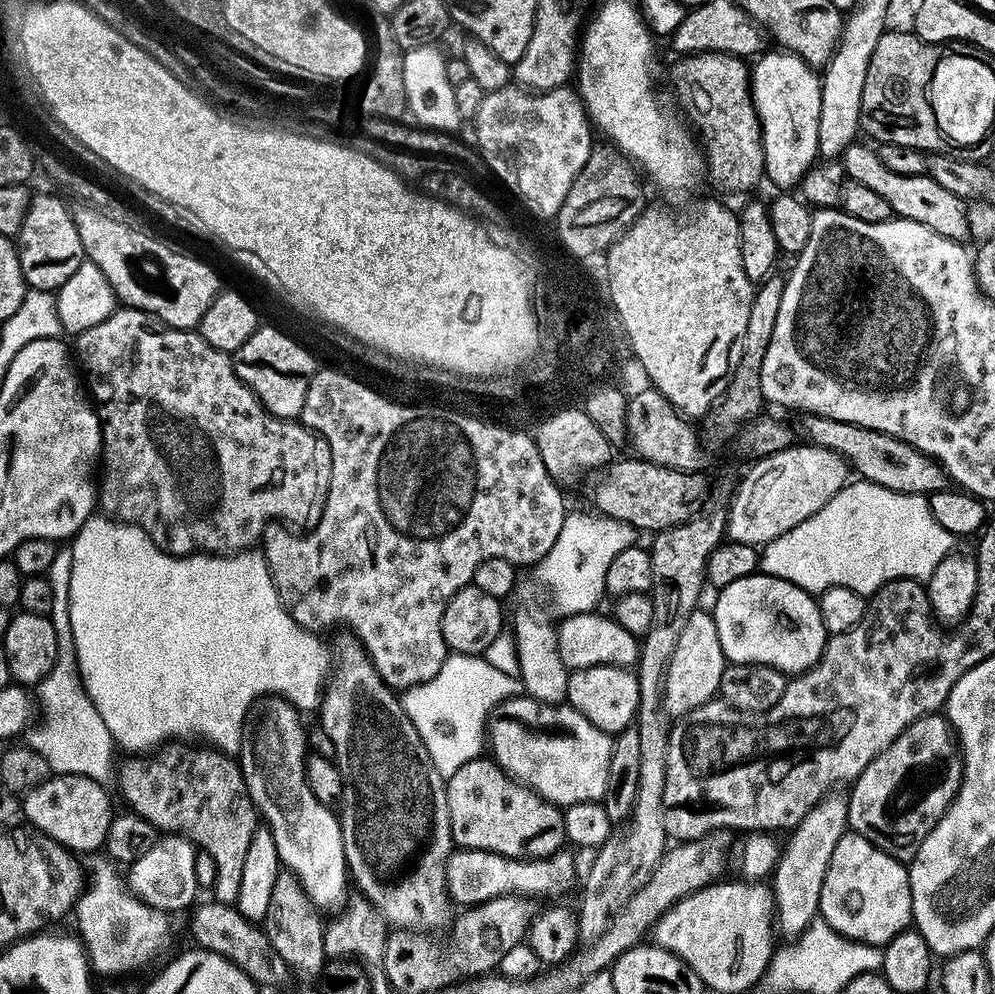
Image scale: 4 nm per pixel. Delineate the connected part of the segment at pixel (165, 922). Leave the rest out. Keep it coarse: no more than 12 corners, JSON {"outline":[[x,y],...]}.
{"outline":[[93,857],[74,907],[97,974],[144,967],[169,942],[169,915]]}

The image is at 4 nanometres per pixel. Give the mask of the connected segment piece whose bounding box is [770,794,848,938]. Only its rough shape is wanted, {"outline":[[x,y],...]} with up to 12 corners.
{"outline":[[829,794],[791,829],[770,880],[784,938],[820,911],[848,796]]}

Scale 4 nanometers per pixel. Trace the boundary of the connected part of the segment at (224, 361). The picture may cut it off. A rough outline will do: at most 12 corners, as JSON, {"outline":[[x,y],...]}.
{"outline":[[199,331],[79,333],[98,508],[171,556],[300,524],[332,455]]}

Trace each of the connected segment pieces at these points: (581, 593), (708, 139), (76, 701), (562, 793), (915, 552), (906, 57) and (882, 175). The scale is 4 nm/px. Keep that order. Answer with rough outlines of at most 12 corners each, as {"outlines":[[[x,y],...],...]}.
{"outlines":[[[572,511],[535,569],[558,617],[595,613],[637,529]],[[684,54],[672,84],[707,179],[744,192],[764,176],[749,65]],[[62,662],[35,685],[44,718],[25,745],[53,775],[107,785],[114,741]],[[517,694],[491,759],[561,805],[603,801],[613,737],[567,702]],[[856,478],[759,571],[868,598],[957,544],[927,495]],[[886,30],[862,86],[877,145],[945,151],[928,84],[941,45]],[[844,149],[847,179],[899,219],[951,240],[969,235],[965,201],[927,174],[891,172],[879,153]]]}

